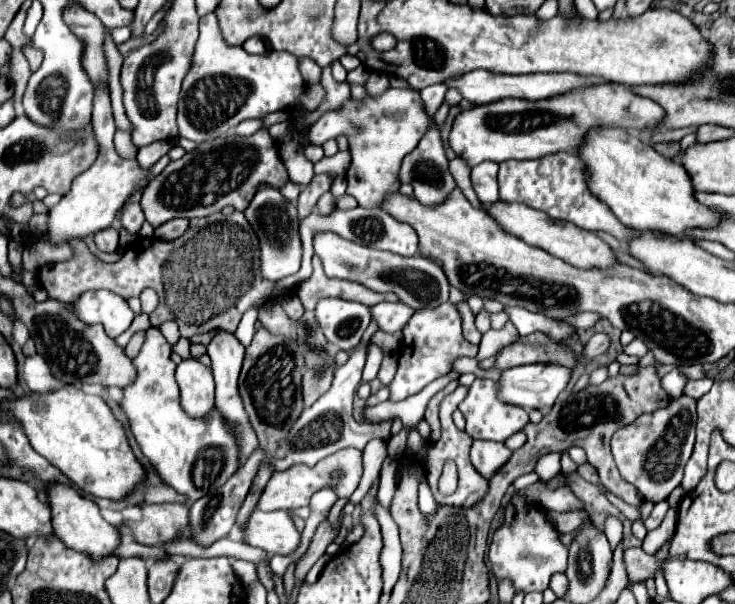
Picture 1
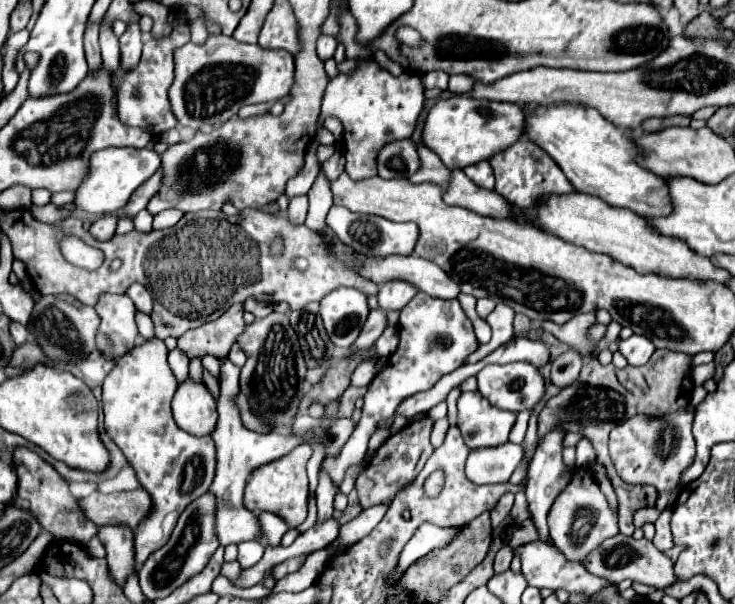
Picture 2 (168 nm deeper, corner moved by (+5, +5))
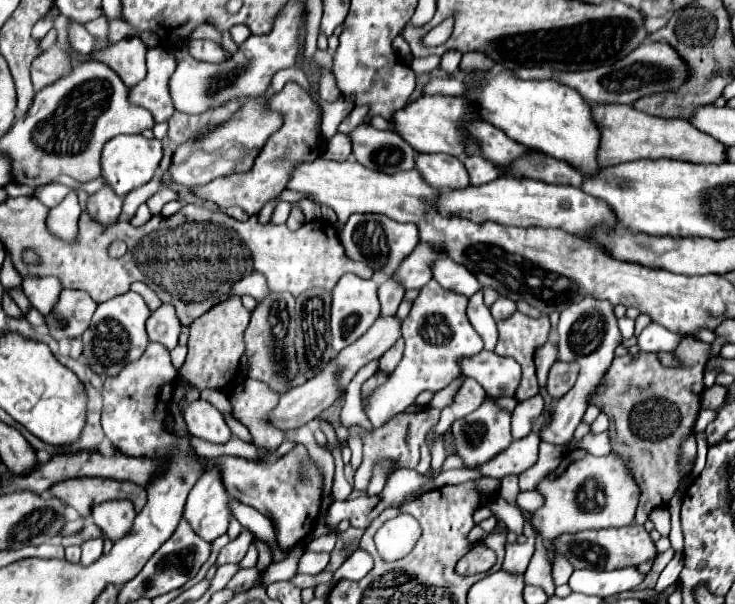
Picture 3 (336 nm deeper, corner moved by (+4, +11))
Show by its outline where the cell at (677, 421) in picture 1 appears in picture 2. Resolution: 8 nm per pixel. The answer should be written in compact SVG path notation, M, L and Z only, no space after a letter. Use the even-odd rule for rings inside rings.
M688 405L684 411L670 411L662 417L648 417L644 413L630 417L610 431L610 457L618 475L626 483L652 485L658 491L674 491L680 487L680 473L694 459L694 437L692 437L694 407Z

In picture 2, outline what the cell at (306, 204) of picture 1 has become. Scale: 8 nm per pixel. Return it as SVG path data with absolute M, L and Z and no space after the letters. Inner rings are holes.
M306 195L292 197L292 199L290 199L290 205L288 205L288 209L286 209L288 219L290 219L292 223L304 223L306 211L308 211L308 197L306 197Z

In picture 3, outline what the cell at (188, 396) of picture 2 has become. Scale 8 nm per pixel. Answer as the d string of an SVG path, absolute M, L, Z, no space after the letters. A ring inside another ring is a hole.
M179 399L175 401L185 415L185 423L187 429L193 437L203 439L203 441L211 441L211 443L227 443L231 437L231 429L227 427L223 415L207 401L197 399L197 401L187 401L187 399Z

